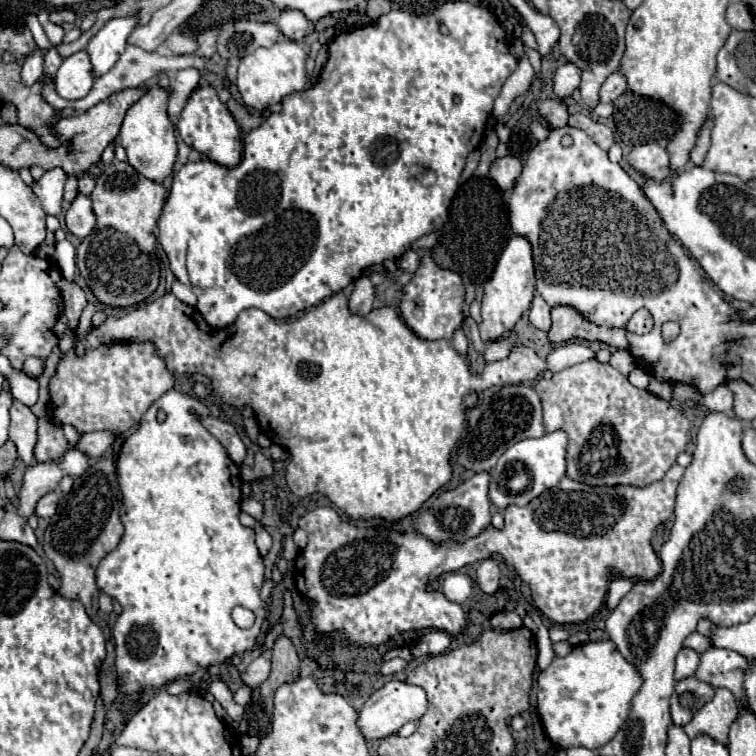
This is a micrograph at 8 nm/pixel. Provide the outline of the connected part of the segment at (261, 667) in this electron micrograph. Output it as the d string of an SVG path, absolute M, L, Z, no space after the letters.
M262 653L248 665L248 669L240 675L240 679L250 687L260 687L268 679L268 675L270 675L270 659L268 655Z

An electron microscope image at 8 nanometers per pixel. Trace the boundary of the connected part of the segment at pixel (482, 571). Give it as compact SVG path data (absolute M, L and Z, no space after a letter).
M484 559L476 569L476 581L484 593L494 593L500 587L500 563L498 559Z

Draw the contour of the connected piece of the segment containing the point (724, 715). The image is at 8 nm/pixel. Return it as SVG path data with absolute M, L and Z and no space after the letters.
M716 689L716 695L712 701L708 701L684 727L686 735L690 739L698 735L710 735L718 743L728 745L728 729L738 717L738 705L734 701L734 695L728 689Z

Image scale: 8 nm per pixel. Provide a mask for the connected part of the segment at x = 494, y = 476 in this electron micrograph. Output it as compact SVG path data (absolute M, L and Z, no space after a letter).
M564 431L546 433L538 439L522 439L512 445L498 459L496 467L490 471L490 487L488 497L496 509L506 509L508 505L528 505L542 491L552 489L566 473L566 445L568 437Z

